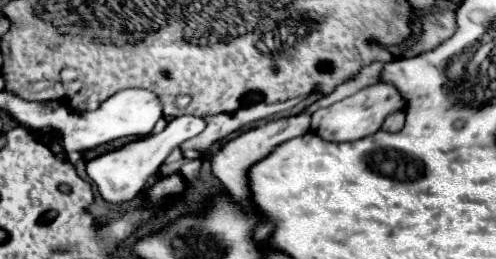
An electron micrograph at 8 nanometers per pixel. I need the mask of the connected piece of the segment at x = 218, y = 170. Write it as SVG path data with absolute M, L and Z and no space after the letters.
M298 113L298 115L290 115L290 117L282 117L282 119L274 119L268 121L264 125L258 125L246 133L240 133L238 137L230 139L224 147L220 147L212 157L212 173L224 183L224 187L244 205L250 205L250 193L248 193L248 169L254 165L254 161L264 159L276 145L300 137L304 133L310 131L310 113Z

